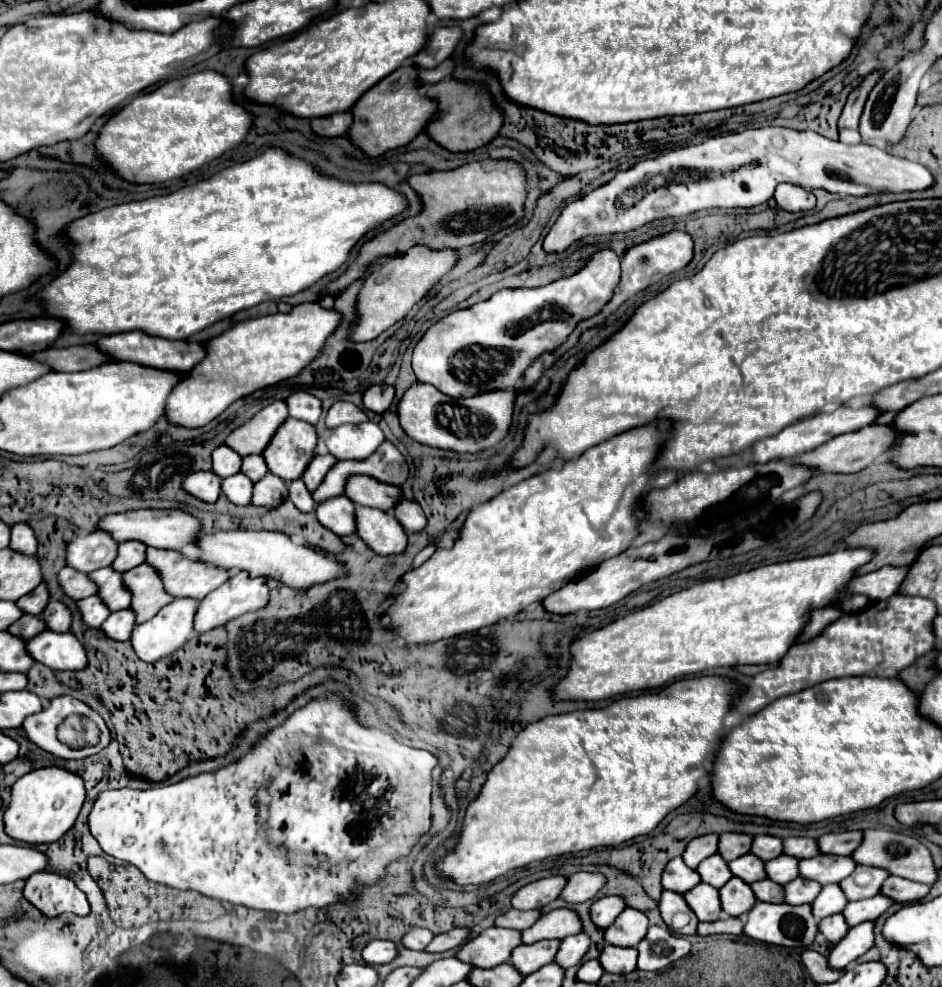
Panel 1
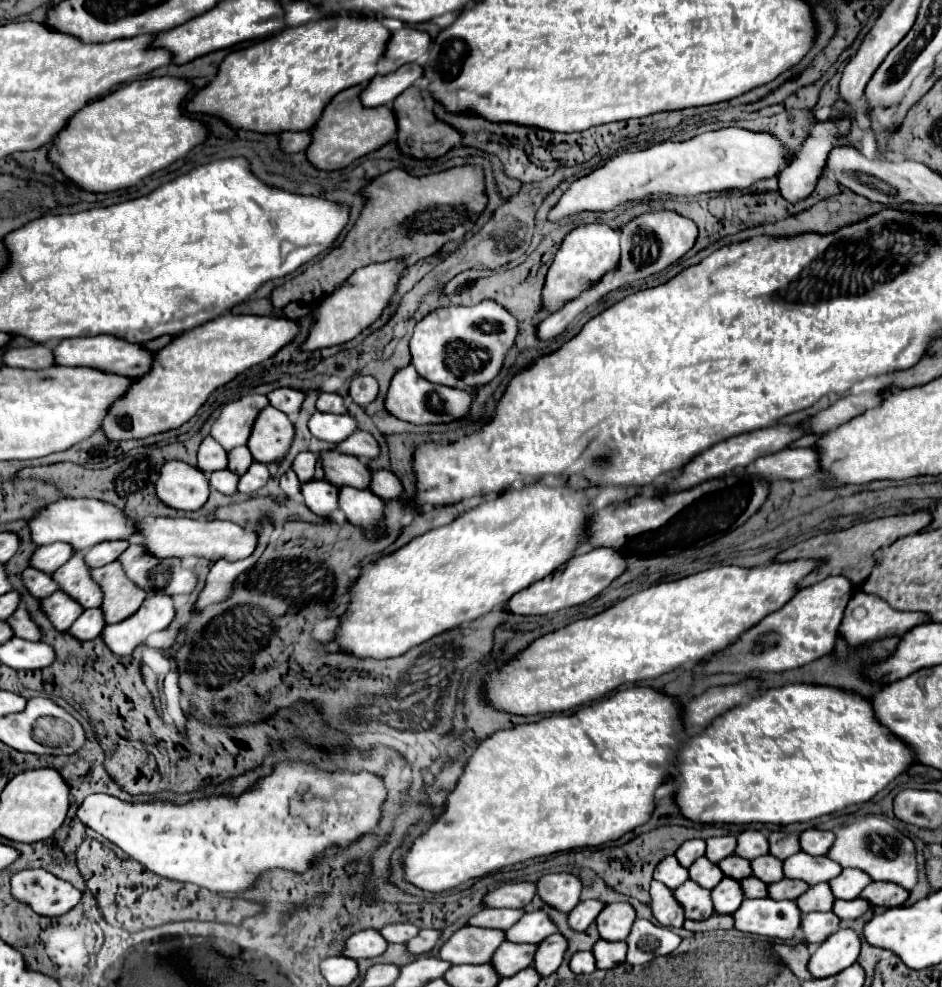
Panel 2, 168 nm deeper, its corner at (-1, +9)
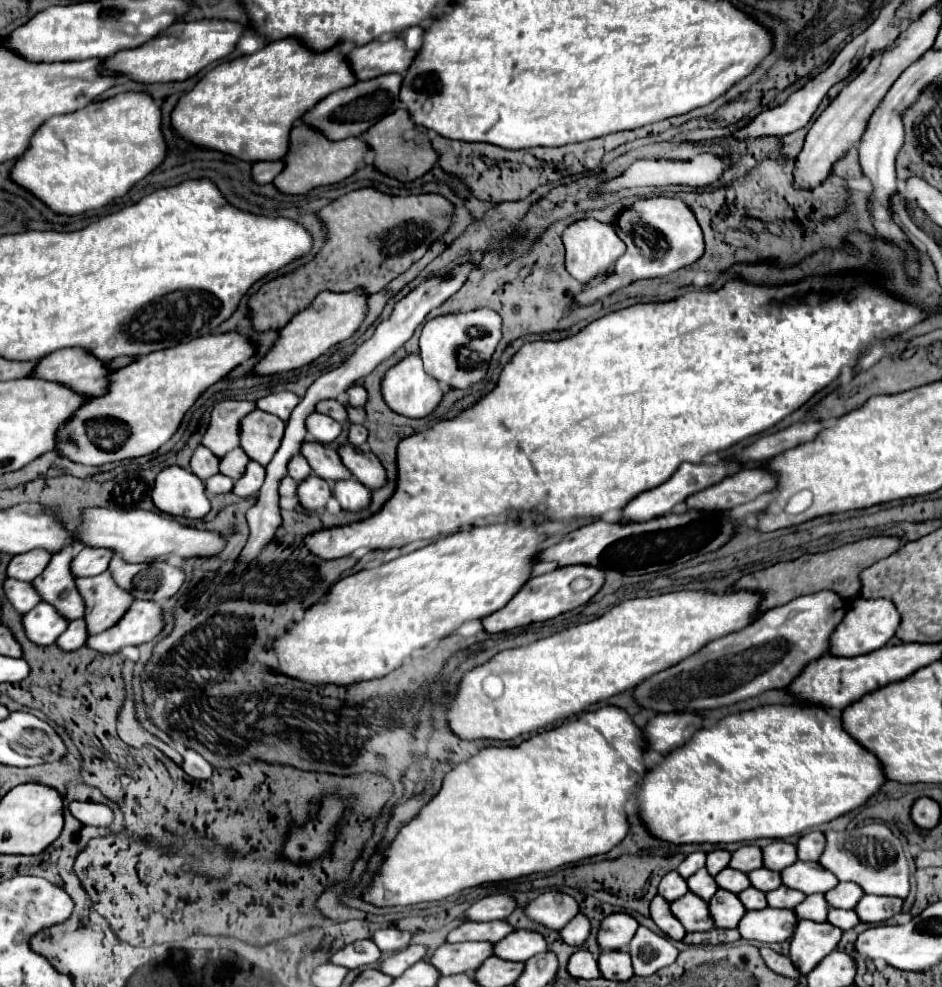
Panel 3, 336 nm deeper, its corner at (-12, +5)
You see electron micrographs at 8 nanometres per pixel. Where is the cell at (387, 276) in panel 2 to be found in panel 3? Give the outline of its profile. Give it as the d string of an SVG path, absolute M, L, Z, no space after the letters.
M353 290L347 294L335 294L335 292L321 292L317 298L301 312L297 312L283 328L277 330L277 340L271 346L271 350L259 360L253 368L253 374L257 376L269 376L277 372L295 370L301 366L307 366L309 362L317 360L321 354L325 354L331 346L347 340L353 336L353 332L359 328L359 324L365 318L367 312L367 296L363 290Z

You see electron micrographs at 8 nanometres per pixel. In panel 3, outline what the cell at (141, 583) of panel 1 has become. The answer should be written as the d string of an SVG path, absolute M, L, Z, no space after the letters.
M107 572L91 578L77 578L75 586L85 604L83 620L89 634L97 634L113 626L135 600L131 594L127 594L127 590L119 590Z

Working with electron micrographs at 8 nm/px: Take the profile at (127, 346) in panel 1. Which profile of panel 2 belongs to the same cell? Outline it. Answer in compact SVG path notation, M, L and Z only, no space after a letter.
M98 334L98 336L88 336L88 338L62 340L58 346L54 346L54 358L58 366L92 366L104 372L128 374L132 378L138 378L150 372L154 352L150 352L138 342L126 342L124 338L116 338L112 334Z

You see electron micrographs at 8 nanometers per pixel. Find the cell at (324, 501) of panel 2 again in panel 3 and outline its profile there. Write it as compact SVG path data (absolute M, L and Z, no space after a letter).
M311 474L311 476L307 476L305 480L299 482L299 486L297 486L297 498L299 498L299 504L303 508L305 506L309 510L325 508L325 502L331 498L331 486L323 478Z

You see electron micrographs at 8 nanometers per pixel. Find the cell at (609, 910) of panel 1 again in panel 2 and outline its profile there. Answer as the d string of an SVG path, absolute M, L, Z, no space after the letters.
M584 900L584 902L580 902L572 912L570 912L570 916L568 916L568 920L570 920L570 926L574 928L574 930L586 930L596 918L598 918L598 914L604 910L604 902L602 900Z

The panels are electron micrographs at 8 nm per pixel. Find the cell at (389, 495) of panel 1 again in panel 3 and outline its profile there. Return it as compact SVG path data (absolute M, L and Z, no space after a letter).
M305 440L301 444L301 454L309 462L311 470L327 482L351 478L351 474L347 474L347 468L343 466L343 462L339 462L339 454L333 448L325 448L319 442Z

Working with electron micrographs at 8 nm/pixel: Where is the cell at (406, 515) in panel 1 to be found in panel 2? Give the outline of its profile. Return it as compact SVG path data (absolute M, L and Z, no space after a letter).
M374 470L370 490L382 500L396 500L396 498L402 498L404 494L400 480L390 470Z

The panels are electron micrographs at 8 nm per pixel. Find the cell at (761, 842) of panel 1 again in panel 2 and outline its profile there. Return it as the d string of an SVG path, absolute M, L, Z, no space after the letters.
M746 830L738 836L738 846L736 846L734 854L748 858L748 860L754 860L754 858L764 856L768 852L770 852L768 838L758 830Z

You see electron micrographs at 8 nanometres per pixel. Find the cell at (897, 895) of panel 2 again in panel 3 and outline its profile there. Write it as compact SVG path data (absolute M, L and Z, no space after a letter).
M863 896L853 908L861 922L883 922L901 912L903 900L889 896Z

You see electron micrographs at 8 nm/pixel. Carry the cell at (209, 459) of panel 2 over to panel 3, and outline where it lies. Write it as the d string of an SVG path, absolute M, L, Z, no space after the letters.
M197 446L193 450L189 466L191 466L191 472L201 480L207 480L219 474L219 458L215 458L205 446Z

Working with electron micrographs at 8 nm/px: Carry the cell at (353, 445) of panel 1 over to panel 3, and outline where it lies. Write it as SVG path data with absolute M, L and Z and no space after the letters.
M319 412L309 414L305 424L307 424L307 434L311 436L311 440L319 444L331 444L341 434L341 424Z

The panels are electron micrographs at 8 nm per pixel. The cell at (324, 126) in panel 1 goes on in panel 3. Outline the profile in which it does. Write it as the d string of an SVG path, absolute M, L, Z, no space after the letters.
M267 162L267 164L253 164L251 168L251 176L253 180L263 186L263 184L269 184L273 182L273 178L283 170L283 162Z

